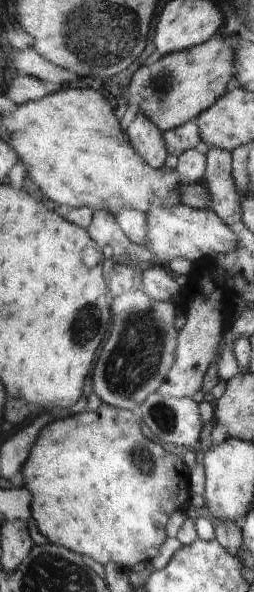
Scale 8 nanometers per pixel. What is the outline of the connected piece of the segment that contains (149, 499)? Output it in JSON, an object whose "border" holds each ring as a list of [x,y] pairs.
{"border":[[[106,403],[101,404],[95,412],[88,411],[85,414],[77,414],[77,416],[71,416],[70,418],[59,415],[52,424],[41,430],[41,435],[31,452],[31,457],[22,468],[23,486],[29,488],[35,494],[33,510],[35,510],[35,518],[39,520],[39,526],[41,526],[43,534],[47,534],[53,542],[63,544],[63,546],[67,546],[67,548],[71,548],[71,550],[81,555],[89,556],[89,559],[93,559],[103,566],[113,561],[126,571],[132,570],[135,564],[139,564],[139,562],[151,562],[153,556],[159,554],[161,544],[165,542],[165,538],[168,538],[167,534],[165,534],[165,524],[167,524],[169,516],[175,510],[181,510],[182,504],[189,502],[191,498],[189,468],[185,464],[181,464],[183,460],[179,460],[180,455],[165,450],[166,448],[163,448],[161,444],[144,436],[141,431],[141,423],[142,419],[139,417],[138,412],[121,410]]]}

